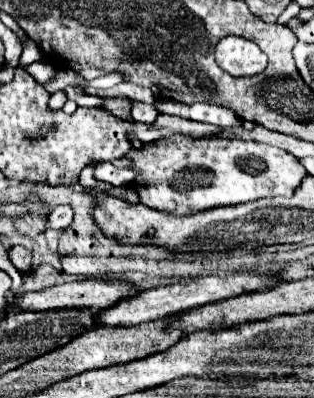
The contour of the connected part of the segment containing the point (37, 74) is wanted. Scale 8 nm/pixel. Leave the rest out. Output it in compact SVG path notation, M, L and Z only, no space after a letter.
M36 61L36 63L32 63L28 69L26 69L38 83L48 83L48 81L52 81L54 77L56 77L56 67L52 65L52 63L48 63L48 61Z

